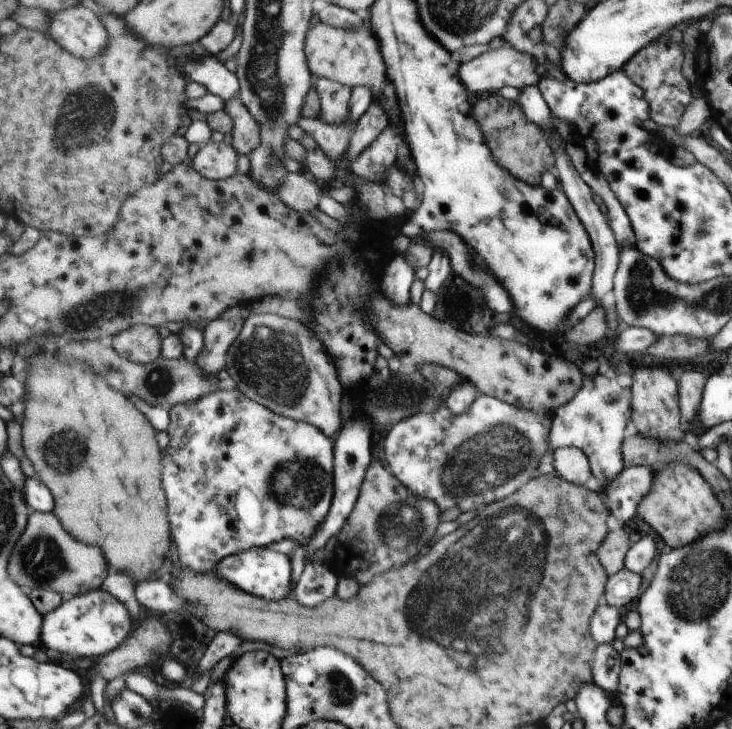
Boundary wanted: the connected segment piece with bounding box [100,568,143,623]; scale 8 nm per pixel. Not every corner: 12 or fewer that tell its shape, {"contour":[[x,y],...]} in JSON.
{"contour":[[115,572],[100,589],[115,596],[136,623],[143,610],[135,598],[135,582],[127,574]]}

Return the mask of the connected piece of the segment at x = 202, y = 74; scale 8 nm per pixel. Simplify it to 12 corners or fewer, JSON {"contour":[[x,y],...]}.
{"contour":[[215,56],[178,59],[188,80],[224,101],[238,98],[238,80]]}

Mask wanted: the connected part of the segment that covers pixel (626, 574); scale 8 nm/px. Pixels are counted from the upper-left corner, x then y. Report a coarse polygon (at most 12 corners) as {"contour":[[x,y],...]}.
{"contour":[[639,574],[609,576],[601,601],[621,608],[637,598]]}

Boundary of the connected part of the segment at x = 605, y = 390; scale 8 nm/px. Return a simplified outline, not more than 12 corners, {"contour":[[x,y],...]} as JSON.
{"contour":[[583,377],[554,410],[550,450],[577,447],[605,487],[623,469],[629,390]]}

